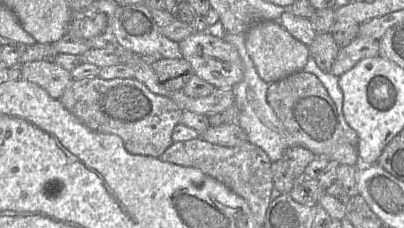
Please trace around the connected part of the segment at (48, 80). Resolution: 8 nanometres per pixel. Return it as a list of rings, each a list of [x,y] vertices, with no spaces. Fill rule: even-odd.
[[[26,62],[20,65],[20,71],[22,79],[37,84],[57,100],[73,81],[70,72],[55,62]]]

